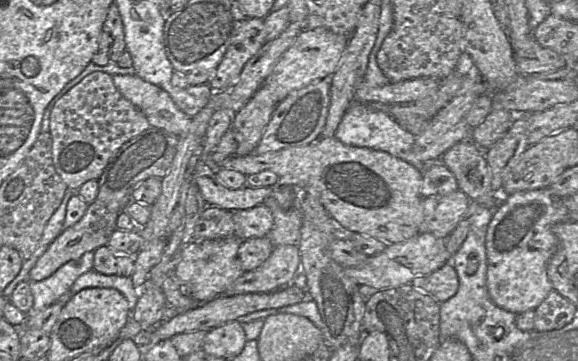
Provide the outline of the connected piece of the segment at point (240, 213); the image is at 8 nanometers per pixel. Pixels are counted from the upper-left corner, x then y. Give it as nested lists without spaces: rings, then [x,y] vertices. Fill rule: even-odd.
[[[260,204],[250,209],[232,211],[236,235],[241,239],[266,237],[273,227],[270,208]]]

